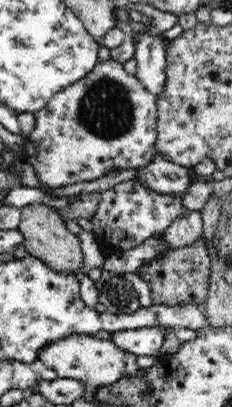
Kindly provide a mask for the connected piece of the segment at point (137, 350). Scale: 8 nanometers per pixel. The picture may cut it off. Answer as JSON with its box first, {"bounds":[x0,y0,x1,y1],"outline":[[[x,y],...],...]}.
{"bounds":[110,325,171,356],"outline":[[[154,325],[153,327],[124,330],[119,333],[110,333],[110,340],[113,341],[113,344],[117,345],[117,348],[120,348],[123,352],[129,352],[129,354],[136,354],[136,356],[160,356],[159,350],[161,350],[162,342],[165,340],[165,329],[170,330],[171,328],[164,328],[163,325]]]}

